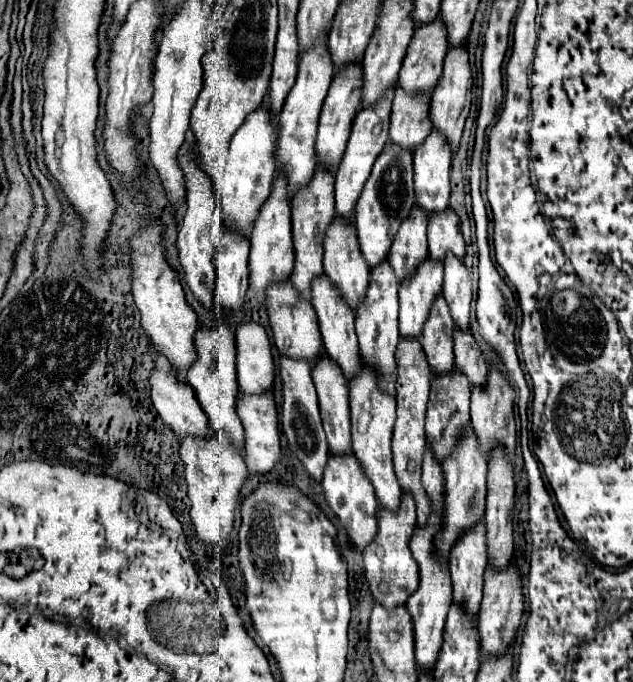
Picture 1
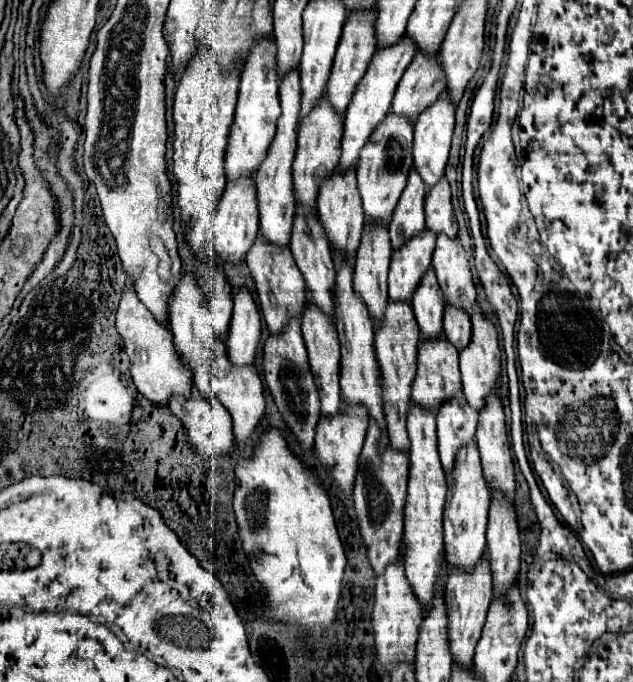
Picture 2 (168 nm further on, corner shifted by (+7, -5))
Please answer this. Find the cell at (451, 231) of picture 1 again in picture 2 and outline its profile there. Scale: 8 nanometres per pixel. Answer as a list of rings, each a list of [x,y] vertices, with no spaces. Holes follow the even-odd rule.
[[[446,176],[442,178],[442,182],[438,182],[438,186],[434,186],[434,190],[428,190],[424,208],[426,208],[426,228],[430,228],[436,234],[444,232],[450,238],[456,238],[458,222],[454,216],[452,194]]]

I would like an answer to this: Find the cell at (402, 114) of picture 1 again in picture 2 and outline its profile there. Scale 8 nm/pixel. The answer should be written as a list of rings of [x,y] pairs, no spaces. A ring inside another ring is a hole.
[[[416,54],[414,60],[412,60],[412,64],[406,68],[406,72],[404,72],[398,88],[396,88],[396,96],[394,96],[394,102],[392,102],[392,112],[416,118],[444,90],[446,90],[446,78],[442,78],[442,66],[438,66],[438,58],[434,58],[434,62],[426,62],[426,58],[422,58],[422,54]]]

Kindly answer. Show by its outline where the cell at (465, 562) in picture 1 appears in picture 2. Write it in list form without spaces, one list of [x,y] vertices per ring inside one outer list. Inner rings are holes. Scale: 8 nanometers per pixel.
[[[466,446],[466,450],[458,450],[458,462],[454,462],[454,470],[446,474],[448,494],[446,494],[446,510],[444,510],[444,544],[446,558],[450,568],[462,566],[472,568],[486,548],[486,522],[488,522],[488,506],[490,496],[486,494],[486,480],[482,478],[482,462],[478,462],[478,446]]]

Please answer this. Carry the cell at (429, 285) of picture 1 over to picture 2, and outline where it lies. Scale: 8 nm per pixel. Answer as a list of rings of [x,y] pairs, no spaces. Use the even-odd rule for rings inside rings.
[[[422,230],[422,238],[410,238],[402,250],[392,252],[388,272],[388,292],[392,300],[410,300],[422,274],[432,262],[436,234]]]

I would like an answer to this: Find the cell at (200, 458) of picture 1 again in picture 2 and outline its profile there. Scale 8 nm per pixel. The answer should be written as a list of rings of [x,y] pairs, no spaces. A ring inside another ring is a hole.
[[[192,392],[192,398],[170,398],[168,408],[172,410],[172,414],[176,414],[186,432],[188,432],[188,440],[194,446],[194,450],[200,456],[220,456],[220,454],[232,454],[234,450],[234,434],[232,434],[232,418],[228,414],[228,410],[218,402],[218,398],[212,398],[210,402],[206,402],[198,392]]]

